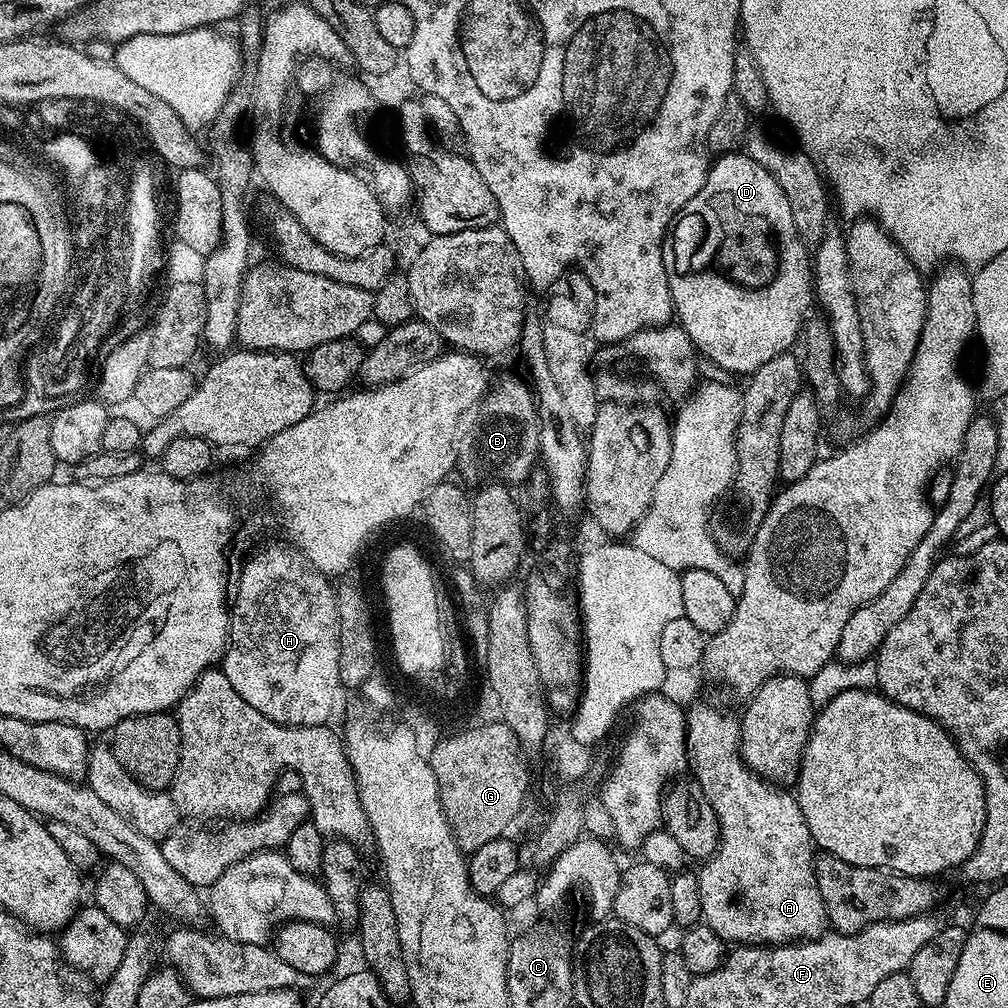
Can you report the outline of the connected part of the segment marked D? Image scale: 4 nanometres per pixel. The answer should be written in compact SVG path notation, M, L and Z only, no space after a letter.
M743 151L725 152L711 161L702 190L698 190L698 194L694 194L694 198L690 198L686 206L682 206L680 213L673 219L667 236L664 237L664 265L679 327L690 337L692 347L703 359L705 356L706 359L713 360L718 367L725 368L728 372L751 374L757 372L766 362L770 362L770 358L789 351L793 347L791 344L801 339L802 329L810 312L808 307L813 307L814 304L814 268L810 263L810 252L801 242L798 230L794 228L794 214L790 211L790 202L787 201L782 186L774 182L770 170L763 168L757 160L750 158Z

